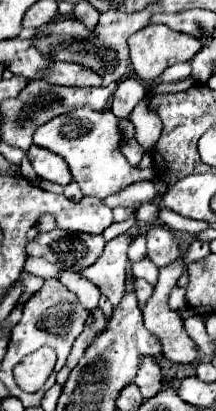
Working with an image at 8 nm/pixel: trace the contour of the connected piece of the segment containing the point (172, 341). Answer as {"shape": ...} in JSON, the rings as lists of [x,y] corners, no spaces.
{"shape":[[[175,260],[171,266],[167,268],[161,268],[159,270],[159,280],[155,284],[155,290],[153,290],[153,296],[149,298],[149,302],[145,304],[143,308],[143,322],[145,322],[145,328],[159,340],[161,348],[163,348],[163,356],[171,362],[183,362],[183,364],[189,364],[197,358],[197,346],[195,342],[187,336],[185,328],[183,328],[183,320],[177,316],[175,310],[171,310],[167,306],[167,296],[171,292],[171,288],[177,284],[177,278],[181,276],[183,272],[183,260]]]}

